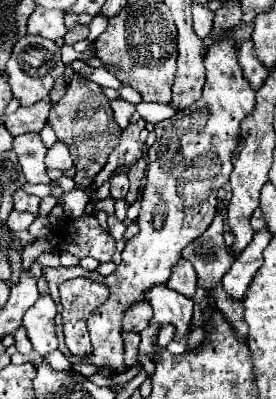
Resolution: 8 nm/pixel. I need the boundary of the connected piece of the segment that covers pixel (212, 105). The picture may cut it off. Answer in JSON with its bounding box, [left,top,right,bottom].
[43,37,255,373]

